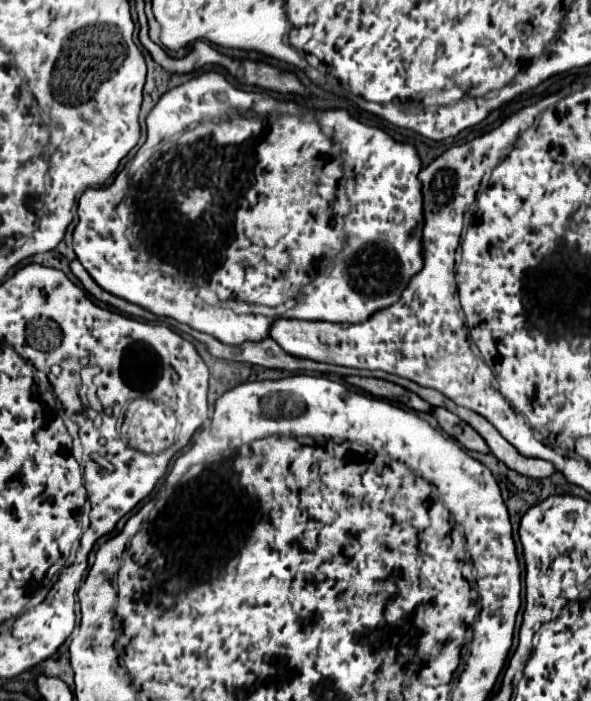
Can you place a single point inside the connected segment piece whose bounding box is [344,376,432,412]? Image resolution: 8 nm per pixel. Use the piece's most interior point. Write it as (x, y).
(381, 388)

